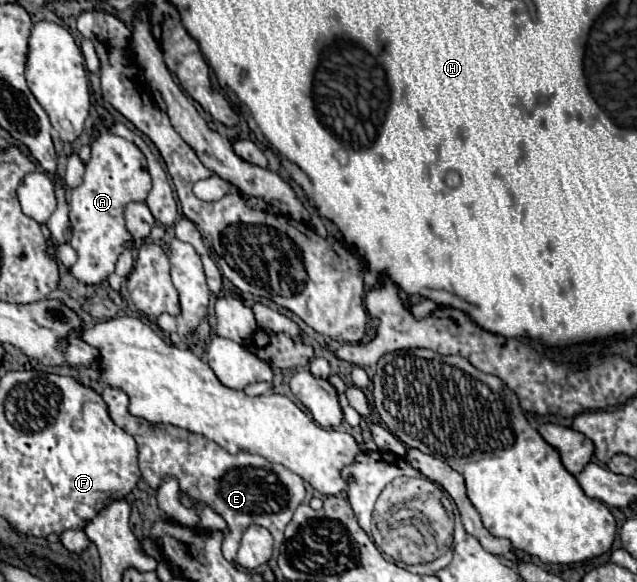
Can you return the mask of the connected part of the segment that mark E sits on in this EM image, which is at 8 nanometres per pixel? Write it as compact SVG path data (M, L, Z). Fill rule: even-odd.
M105 387L103 399L109 407L109 415L123 431L127 431L139 447L139 469L143 481L151 489L159 489L163 477L175 477L181 493L195 501L195 505L211 507L227 523L223 555L227 561L235 561L241 533L249 525L261 525L271 531L275 545L283 541L283 529L291 521L293 511L305 499L303 479L283 465L269 463L261 455L251 453L227 453L215 441L179 429L173 425L153 425L141 417L129 413L129 397L117 387Z

